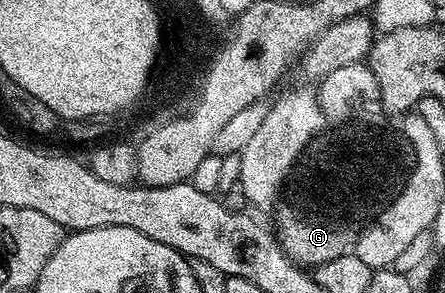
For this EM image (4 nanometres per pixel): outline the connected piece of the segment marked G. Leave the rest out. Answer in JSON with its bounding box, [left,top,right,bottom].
[273,116,413,268]

